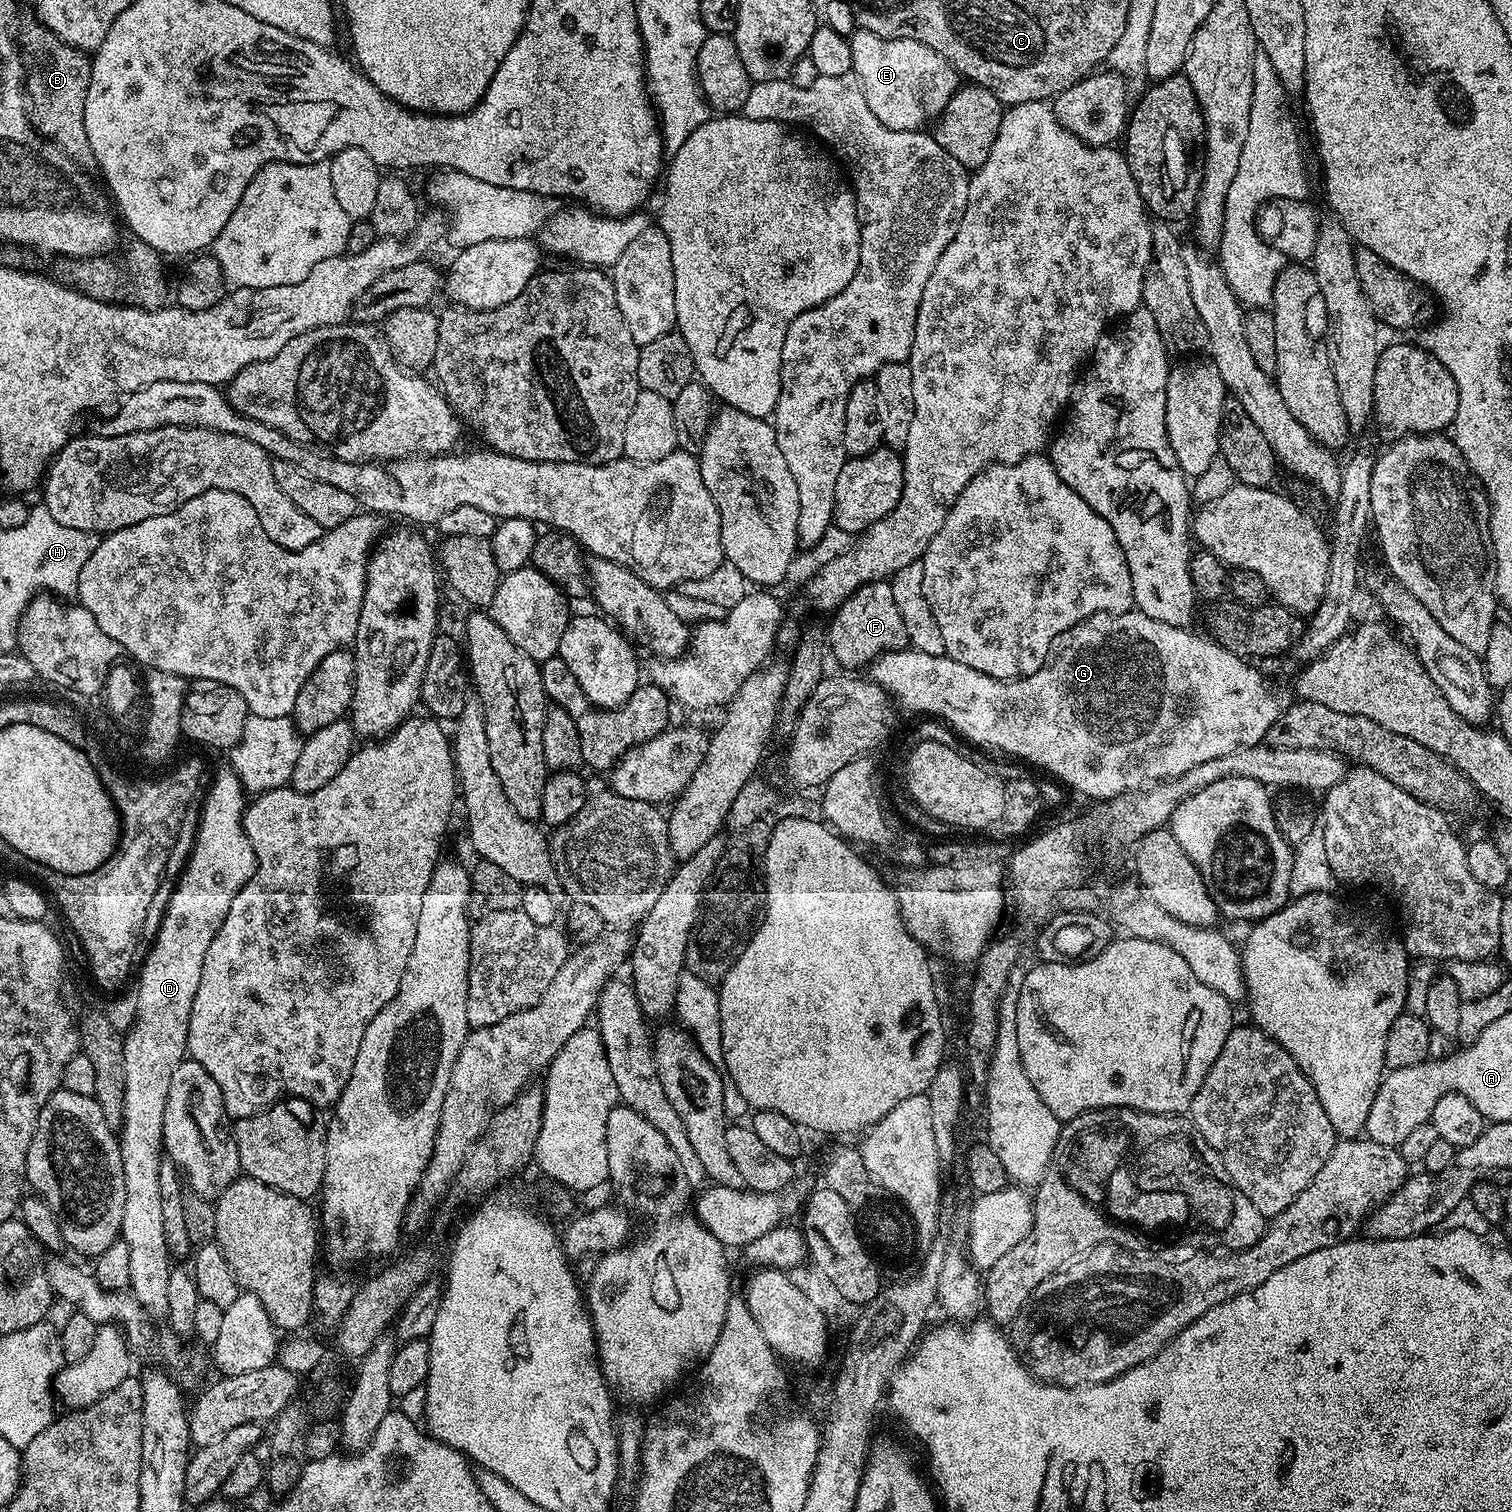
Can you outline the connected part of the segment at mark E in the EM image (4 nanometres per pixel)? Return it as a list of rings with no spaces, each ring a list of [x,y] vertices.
[[[856,30],[853,33],[850,36],[852,72],[860,79],[866,102],[870,106],[870,110],[874,110],[874,118],[878,118],[878,122],[890,126],[890,130],[915,132],[923,129],[924,123],[928,119],[931,121],[933,118],[938,118],[942,114],[942,110],[946,110],[946,102],[950,102],[950,98],[956,93],[957,88],[961,87],[962,76],[957,72],[956,67],[946,58],[942,58],[942,54],[930,50],[930,46],[910,38],[887,40],[878,34],[863,30]]]

